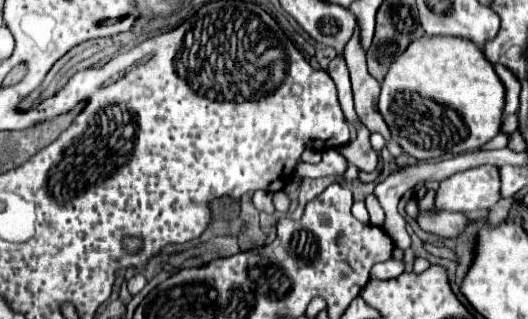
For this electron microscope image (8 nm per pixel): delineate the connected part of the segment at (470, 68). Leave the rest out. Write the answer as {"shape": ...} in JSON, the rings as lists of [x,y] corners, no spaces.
{"shape":[[[421,37],[391,63],[379,95],[379,113],[391,129],[393,139],[403,147],[405,153],[415,159],[437,159],[445,151],[459,155],[465,151],[481,149],[483,143],[491,141],[501,131],[505,109],[505,87],[497,77],[493,65],[485,59],[485,53],[467,39],[455,37]]]}

